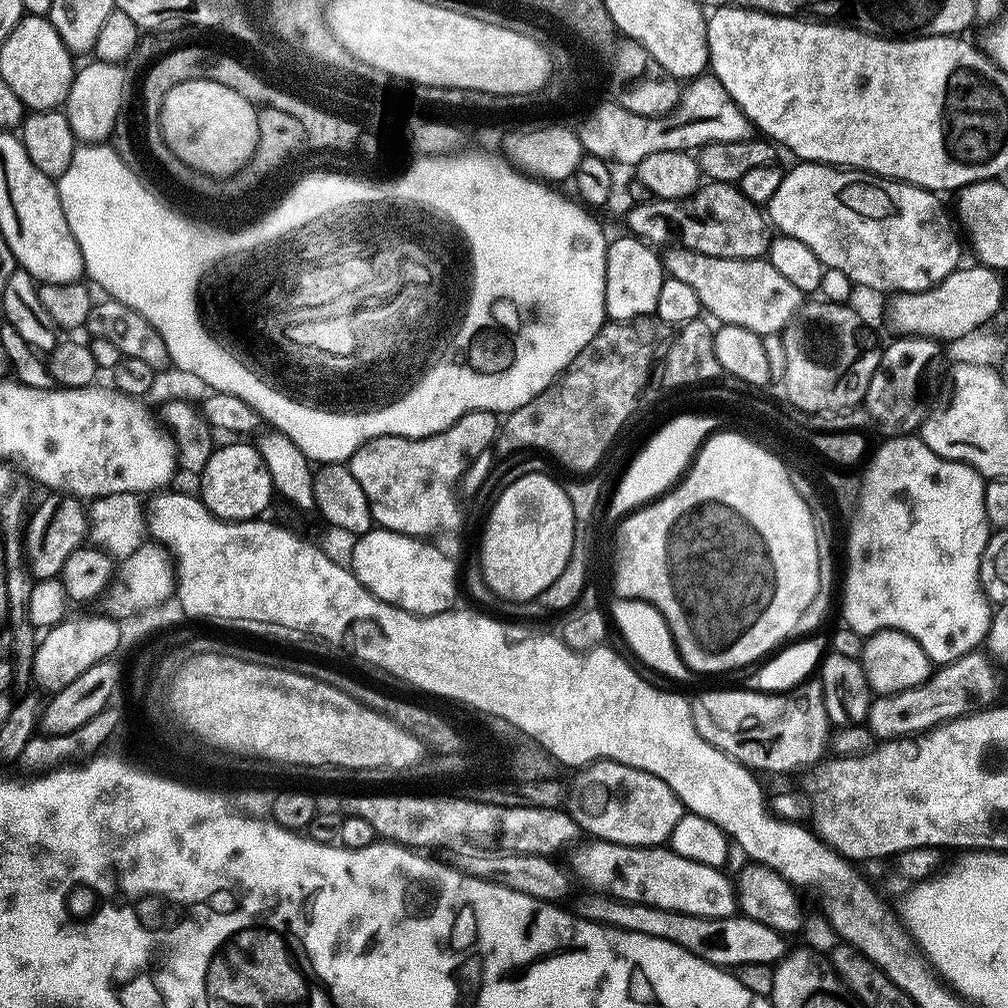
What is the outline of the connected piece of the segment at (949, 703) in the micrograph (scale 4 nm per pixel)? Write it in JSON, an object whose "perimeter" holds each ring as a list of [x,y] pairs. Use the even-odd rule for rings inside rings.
{"perimeter":[[[983,651],[967,652],[953,664],[937,667],[926,683],[919,687],[906,692],[891,693],[890,700],[896,703],[895,735],[902,737],[927,732],[938,724],[969,715],[974,708],[972,700],[984,700],[996,688],[996,678],[991,667],[993,665]]]}

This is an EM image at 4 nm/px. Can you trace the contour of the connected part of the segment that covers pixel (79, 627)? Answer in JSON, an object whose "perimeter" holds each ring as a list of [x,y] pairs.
{"perimeter":[[[105,615],[84,616],[74,620],[67,619],[47,629],[36,645],[33,656],[32,680],[35,687],[40,687],[44,694],[61,692],[78,674],[86,674],[90,666],[100,660],[109,659],[112,651],[117,651],[119,644],[119,626],[115,619]]]}

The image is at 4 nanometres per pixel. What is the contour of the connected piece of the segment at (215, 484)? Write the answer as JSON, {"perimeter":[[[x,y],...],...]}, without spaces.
{"perimeter":[[[232,442],[225,448],[217,447],[212,456],[205,464],[203,472],[199,473],[200,489],[198,495],[204,501],[204,505],[210,509],[220,520],[255,520],[261,515],[260,512],[274,499],[274,489],[268,468],[260,457],[256,446],[244,444],[248,442]]]}

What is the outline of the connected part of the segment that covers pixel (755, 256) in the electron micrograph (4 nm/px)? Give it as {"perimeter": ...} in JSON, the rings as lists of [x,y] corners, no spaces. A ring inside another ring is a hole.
{"perimeter":[[[704,182],[682,201],[655,198],[649,201],[649,204],[634,205],[628,212],[627,231],[645,242],[659,244],[667,238],[672,224],[677,224],[680,227],[679,243],[685,248],[714,258],[759,260],[774,239],[767,215],[744,197],[736,184]]]}

